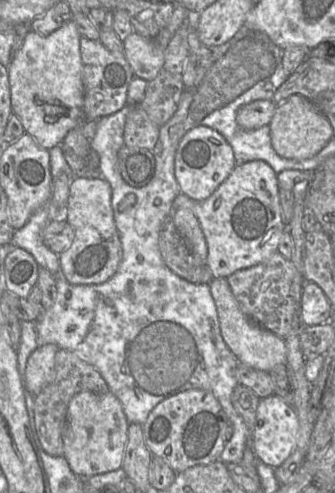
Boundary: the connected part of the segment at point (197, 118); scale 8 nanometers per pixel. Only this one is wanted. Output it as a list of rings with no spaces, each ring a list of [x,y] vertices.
[[[243,26],[236,34],[235,36],[227,41],[226,43],[216,46],[216,49],[213,49],[213,52],[211,52],[210,59],[207,61],[200,61],[201,62],[201,71],[197,75],[194,84],[191,87],[187,87],[184,89],[184,92],[182,93],[181,99],[178,103],[177,109],[175,113],[172,115],[172,117],[164,123],[162,126],[160,126],[159,130],[159,137],[158,140],[154,146],[154,148],[151,150],[154,158],[155,158],[155,173],[153,178],[149,181],[148,184],[146,184],[143,187],[135,188],[127,184],[124,179],[122,178],[117,164],[117,153],[119,149],[125,145],[124,139],[123,139],[123,132],[125,127],[125,120],[126,117],[131,110],[131,106],[129,104],[126,104],[124,107],[122,107],[119,111],[115,112],[114,114],[107,115],[104,117],[101,117],[97,120],[97,128],[95,131],[95,135],[93,139],[90,141],[89,145],[92,150],[94,150],[98,156],[99,156],[99,170],[102,173],[104,180],[106,180],[111,187],[112,190],[112,197],[111,197],[111,204],[114,212],[114,221],[115,225],[120,237],[121,246],[122,246],[122,258],[120,261],[120,264],[118,266],[117,271],[115,274],[106,282],[102,284],[86,284],[86,285],[74,285],[67,281],[66,277],[64,276],[63,272],[59,270],[57,273],[54,274],[55,280],[56,280],[56,288],[57,288],[57,297],[54,302],[54,304],[47,310],[43,310],[41,317],[39,320],[36,321],[24,321],[21,320],[21,336],[20,336],[20,342],[17,347],[17,359],[18,359],[18,370],[21,374],[24,373],[27,360],[29,355],[39,346],[43,344],[55,344],[60,349],[67,349],[70,351],[73,351],[77,353],[84,361],[92,365],[94,368],[96,368],[99,373],[102,375],[102,377],[105,379],[109,390],[119,399],[119,401],[122,404],[123,411],[127,417],[127,420],[130,423],[137,423],[137,424],[144,424],[144,422],[147,420],[148,415],[152,411],[152,409],[161,401],[174,396],[180,392],[187,391],[187,390],[194,390],[194,389],[203,389],[207,390],[213,393],[213,395],[217,398],[220,405],[222,406],[223,411],[228,417],[228,420],[231,423],[231,426],[233,428],[233,434],[230,440],[227,441],[224,450],[221,453],[221,456],[219,460],[223,463],[240,463],[243,459],[243,454],[245,449],[248,447],[248,439],[249,439],[249,430],[247,426],[244,423],[243,418],[237,413],[237,411],[234,409],[231,401],[231,395],[234,390],[234,388],[237,386],[238,381],[235,376],[236,367],[239,363],[235,355],[232,353],[230,348],[225,343],[220,329],[220,323],[218,318],[218,312],[216,308],[215,301],[212,297],[210,287],[208,284],[203,283],[191,283],[177,274],[175,274],[164,262],[161,252],[159,249],[159,231],[163,224],[163,222],[170,217],[172,212],[172,203],[174,199],[181,193],[180,187],[178,185],[178,182],[175,177],[174,172],[174,160],[175,160],[175,153],[177,146],[182,139],[182,137],[191,129],[197,127],[197,126],[207,126],[211,129],[214,129],[218,131],[230,144],[230,146],[233,149],[234,158],[236,161],[236,165],[238,164],[244,164],[246,162],[254,161],[254,160],[261,160],[266,162],[276,174],[279,174],[280,172],[284,170],[298,170],[298,171],[304,171],[304,172],[314,172],[309,171],[307,168],[302,168],[302,164],[299,163],[302,160],[293,160],[293,159],[286,159],[281,156],[279,156],[273,149],[271,145],[271,138],[270,138],[270,129],[268,125],[262,126],[261,128],[255,129],[255,130],[245,130],[238,126],[236,123],[236,115],[239,108],[245,104],[248,104],[250,102],[256,101],[256,100],[272,100],[274,93],[276,90],[286,81],[286,79],[289,77],[290,74],[287,74],[282,66],[282,56],[283,56],[283,50],[279,46],[277,46],[264,32],[258,31],[254,28],[248,28]]]

